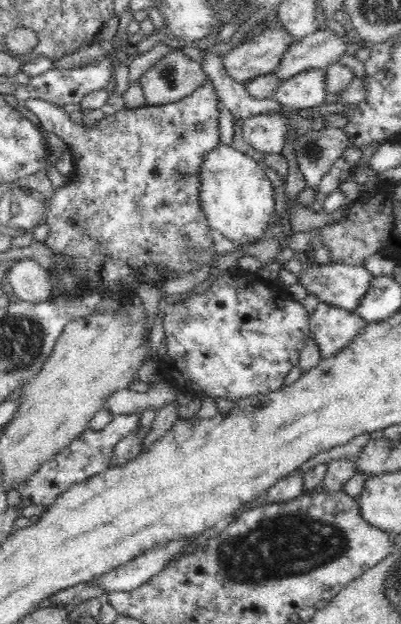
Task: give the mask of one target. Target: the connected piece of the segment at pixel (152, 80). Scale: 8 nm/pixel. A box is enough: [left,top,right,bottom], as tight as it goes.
[139,49,207,105]

